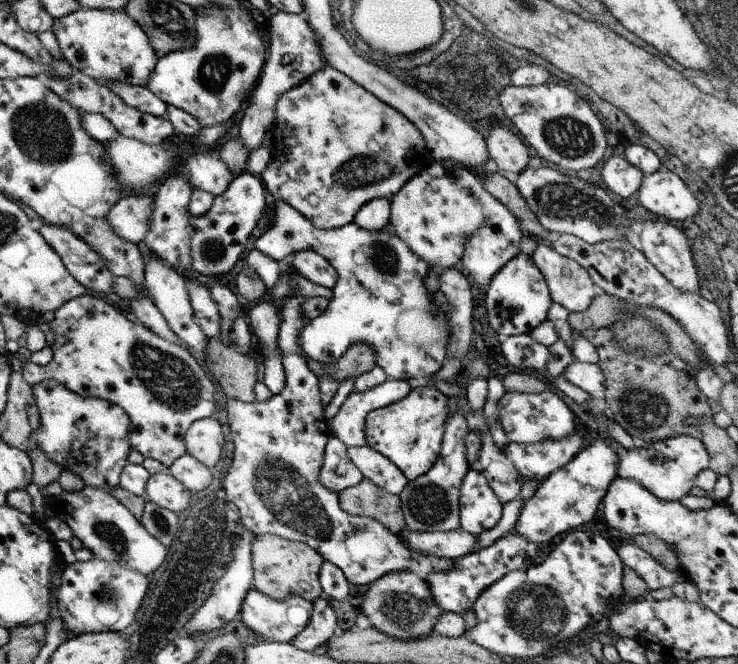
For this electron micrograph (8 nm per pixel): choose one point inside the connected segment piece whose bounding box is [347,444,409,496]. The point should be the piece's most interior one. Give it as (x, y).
(373, 466)

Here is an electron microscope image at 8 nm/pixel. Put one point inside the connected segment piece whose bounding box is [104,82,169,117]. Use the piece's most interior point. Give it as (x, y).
(142, 98)

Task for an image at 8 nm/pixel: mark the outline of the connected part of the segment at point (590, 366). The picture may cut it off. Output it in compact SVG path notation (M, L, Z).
M574 361L560 375L559 381L579 387L595 398L605 396L605 377L597 364Z

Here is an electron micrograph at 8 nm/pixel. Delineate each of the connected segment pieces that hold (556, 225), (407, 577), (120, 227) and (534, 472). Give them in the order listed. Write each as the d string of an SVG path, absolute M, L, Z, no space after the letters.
M548 166L527 167L519 175L516 189L546 231L575 235L589 244L626 239L624 228L630 226L630 222L624 208L607 196L602 188L574 176L565 176Z
M411 571L392 572L372 582L369 586L370 588L358 609L368 617L372 627L385 633L388 637L404 641L420 639L434 633L433 624L444 611L433 604L429 587L423 577L413 574Z
M154 194L123 197L105 217L113 234L136 246L144 242L145 235L149 233L154 201Z
M577 431L560 441L543 441L537 444L510 443L505 452L522 484L529 480L544 481L554 472L568 465L580 452L582 440Z

